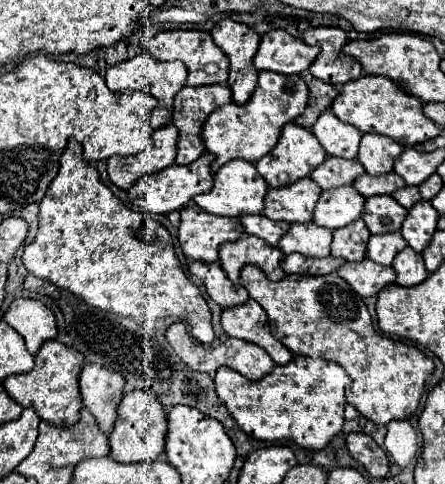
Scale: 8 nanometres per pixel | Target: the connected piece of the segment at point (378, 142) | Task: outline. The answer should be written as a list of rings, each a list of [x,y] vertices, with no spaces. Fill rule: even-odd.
[[[364,135],[358,151],[358,161],[370,175],[384,175],[392,171],[396,157],[404,151],[404,145],[386,135]]]

